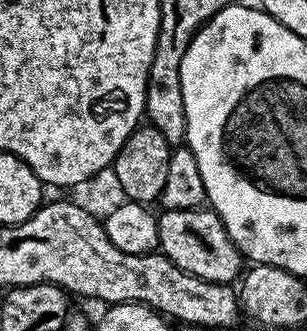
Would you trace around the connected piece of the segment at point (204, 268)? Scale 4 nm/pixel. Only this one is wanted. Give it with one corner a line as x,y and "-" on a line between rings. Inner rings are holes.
211,208
170,209
159,214
160,243
159,252
169,257
182,271
199,277
216,279
219,273
232,269
234,246
222,219

